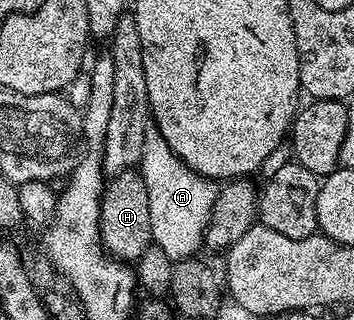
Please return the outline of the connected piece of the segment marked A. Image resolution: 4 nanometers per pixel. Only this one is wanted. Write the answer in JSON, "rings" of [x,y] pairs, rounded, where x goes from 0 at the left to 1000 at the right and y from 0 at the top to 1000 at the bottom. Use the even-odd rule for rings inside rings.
{"rings":[[[418,397],[407,409],[395,538],[418,591],[432,763],[446,766],[489,819],[551,800],[562,788],[559,766],[565,778],[582,734],[616,578],[596,556],[568,553],[551,528],[528,522],[486,472],[486,459],[475,459],[444,397]]]}

